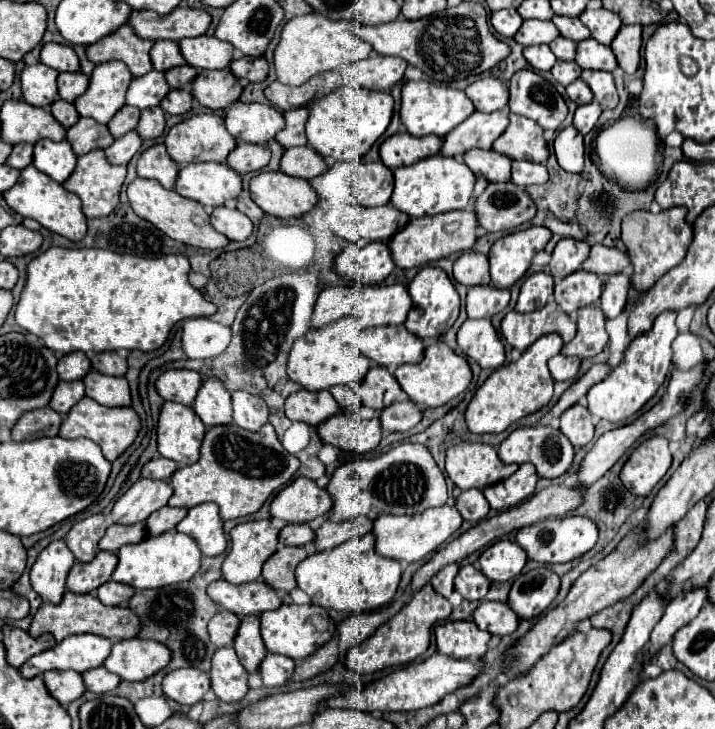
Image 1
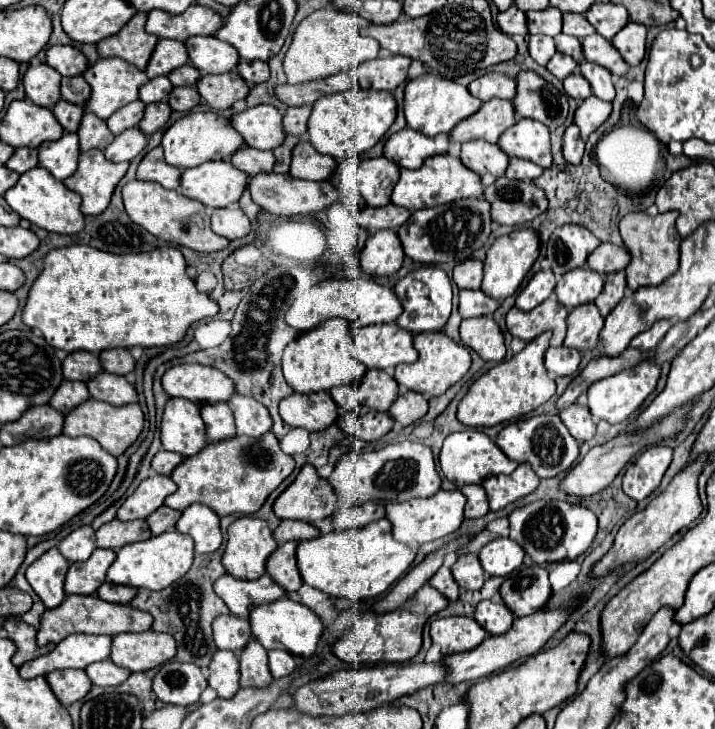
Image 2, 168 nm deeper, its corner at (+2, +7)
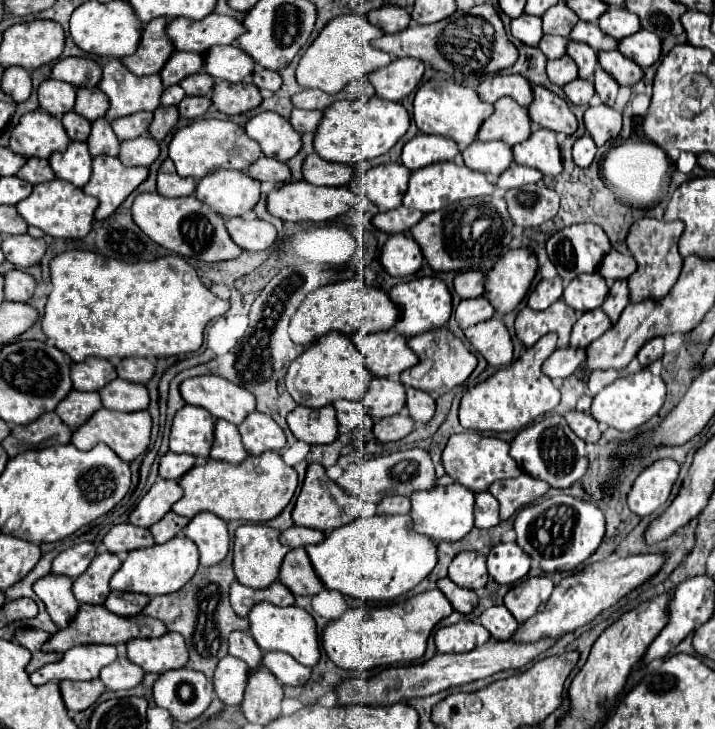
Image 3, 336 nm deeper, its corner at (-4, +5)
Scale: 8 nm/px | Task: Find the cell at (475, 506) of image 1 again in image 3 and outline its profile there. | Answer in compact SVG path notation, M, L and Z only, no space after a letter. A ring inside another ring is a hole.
M488 491L476 493L474 523L476 523L476 527L484 527L484 529L490 529L490 527L494 527L494 525L500 523L500 517L498 517L498 501Z

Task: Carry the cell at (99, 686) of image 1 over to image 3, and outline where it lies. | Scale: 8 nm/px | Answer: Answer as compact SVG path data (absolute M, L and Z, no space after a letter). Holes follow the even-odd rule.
M126 657L116 659L114 663L106 665L100 671L100 679L106 685L106 689L110 689L110 691L132 689L142 681L142 677L144 677L144 671L138 665L130 663Z

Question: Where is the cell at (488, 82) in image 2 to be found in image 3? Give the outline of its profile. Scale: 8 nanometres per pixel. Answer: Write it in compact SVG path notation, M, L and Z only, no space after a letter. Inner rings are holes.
M492 75L478 85L478 95L486 103L494 103L508 95L522 107L528 107L532 101L532 85L522 75Z

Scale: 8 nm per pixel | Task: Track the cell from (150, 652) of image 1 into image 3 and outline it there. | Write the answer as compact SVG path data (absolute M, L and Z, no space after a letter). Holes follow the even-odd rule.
M166 633L158 639L130 639L126 643L126 657L146 673L164 673L184 667L188 651L182 635Z

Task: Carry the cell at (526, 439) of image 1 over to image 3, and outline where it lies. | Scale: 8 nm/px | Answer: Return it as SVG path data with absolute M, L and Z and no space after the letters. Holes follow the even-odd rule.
M546 415L542 421L520 429L510 443L510 455L516 459L524 473L546 481L550 487L560 489L566 489L578 481L588 467L584 441L574 435L574 431L560 415Z

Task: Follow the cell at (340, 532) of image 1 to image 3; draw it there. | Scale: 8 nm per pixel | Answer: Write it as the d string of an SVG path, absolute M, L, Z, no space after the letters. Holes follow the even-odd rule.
M402 495L386 497L376 507L376 515L402 515L408 511L410 511L410 499L402 497Z

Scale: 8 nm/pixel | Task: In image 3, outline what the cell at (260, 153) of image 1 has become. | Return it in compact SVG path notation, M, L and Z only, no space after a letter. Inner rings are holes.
M260 157L256 163L252 163L248 167L248 175L252 179L258 179L258 181L270 181L274 183L276 187L284 185L284 183L290 183L292 177L290 177L290 169L286 163L278 161L278 159L270 159L270 157Z

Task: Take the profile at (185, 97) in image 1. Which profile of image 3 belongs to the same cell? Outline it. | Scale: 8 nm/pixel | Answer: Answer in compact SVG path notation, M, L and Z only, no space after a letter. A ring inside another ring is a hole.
M194 95L194 97L184 97L180 103L178 103L178 111L182 117L186 119L196 119L200 115L206 113L206 109L210 107L210 97L204 97L204 95Z

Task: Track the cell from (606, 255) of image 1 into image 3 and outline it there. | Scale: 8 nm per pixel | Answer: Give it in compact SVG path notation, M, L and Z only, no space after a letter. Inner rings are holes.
M616 249L608 251L600 265L600 275L608 281L614 283L616 279L628 279L636 271L636 261L632 255L624 255Z

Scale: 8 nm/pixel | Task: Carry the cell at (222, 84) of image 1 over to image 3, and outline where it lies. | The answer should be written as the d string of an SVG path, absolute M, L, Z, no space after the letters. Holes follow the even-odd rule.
M218 81L212 89L212 103L218 107L218 111L226 115L238 115L244 111L250 111L258 107L262 101L262 95L258 87L250 81L240 81L240 83L228 83L228 81Z

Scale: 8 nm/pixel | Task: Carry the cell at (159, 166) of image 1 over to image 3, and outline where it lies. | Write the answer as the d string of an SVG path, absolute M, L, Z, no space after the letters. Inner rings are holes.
M164 159L164 163L158 169L158 193L162 193L164 197L186 197L190 193L194 193L196 181L192 177L180 177L176 175L174 163L172 159Z

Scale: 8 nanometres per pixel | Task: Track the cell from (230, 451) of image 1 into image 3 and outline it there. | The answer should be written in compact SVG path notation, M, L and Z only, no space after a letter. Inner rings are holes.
M266 451L262 455L248 455L238 465L208 459L204 465L192 467L180 479L184 497L178 503L174 503L172 511L188 519L192 519L200 511L210 511L224 521L232 519L244 519L254 523L270 521L290 503L296 485L298 485L296 469L286 465L280 453L274 451Z

